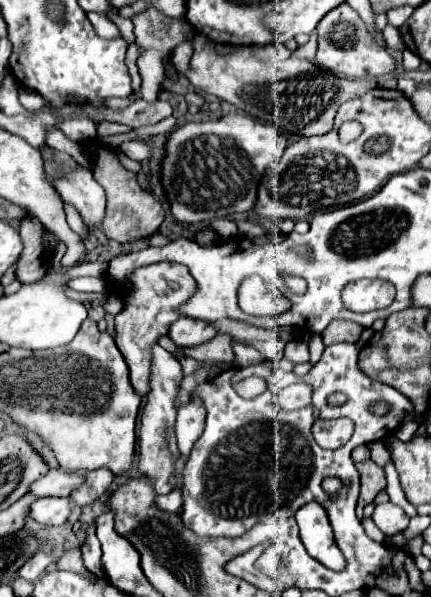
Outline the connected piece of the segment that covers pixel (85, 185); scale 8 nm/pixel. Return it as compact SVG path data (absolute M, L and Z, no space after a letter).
M82 166L66 172L66 178L56 180L58 194L64 198L64 202L70 202L80 212L90 232L98 238L98 244L102 248L108 248L108 238L102 232L102 220L106 210L104 188L94 180L90 170Z

